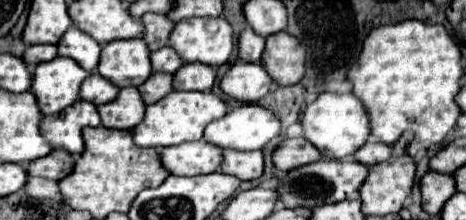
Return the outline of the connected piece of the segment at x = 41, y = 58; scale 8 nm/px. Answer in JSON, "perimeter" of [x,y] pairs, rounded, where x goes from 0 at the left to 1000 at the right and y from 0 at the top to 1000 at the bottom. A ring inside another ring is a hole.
{"perimeter":[[[73,200],[73,209],[60,209],[47,273],[60,291],[60,309],[73,309],[77,291],[86,282],[103,282],[112,264],[124,255],[124,227],[120,209],[107,209],[107,200]]]}

